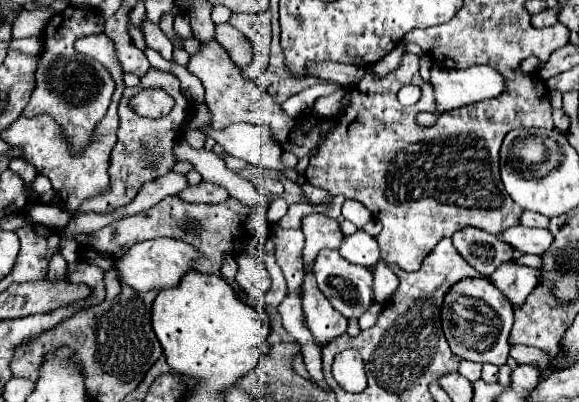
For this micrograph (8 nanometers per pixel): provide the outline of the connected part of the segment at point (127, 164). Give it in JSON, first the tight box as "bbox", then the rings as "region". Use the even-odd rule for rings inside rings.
{"bbox":[80,67,190,213],"region":[[[150,67],[148,73],[140,79],[140,85],[136,85],[132,89],[130,87],[125,89],[118,107],[118,115],[120,118],[118,141],[116,141],[116,145],[112,149],[110,167],[108,167],[110,191],[106,191],[106,195],[102,195],[98,199],[86,201],[80,207],[80,213],[82,211],[108,213],[108,211],[112,211],[116,207],[122,207],[122,205],[130,203],[138,195],[138,191],[142,189],[144,181],[158,179],[158,177],[162,177],[162,175],[166,175],[166,173],[170,173],[174,169],[174,165],[176,165],[176,157],[172,157],[174,155],[174,143],[178,139],[178,133],[182,133],[182,123],[186,125],[186,119],[190,115],[190,101],[182,95],[180,81],[174,74]],[[150,85],[156,85],[156,87],[164,89],[164,91],[176,99],[176,105],[174,105],[168,117],[148,119],[140,117],[134,111],[128,109],[130,97],[136,95],[138,89],[144,89],[144,87],[150,87]]]}

